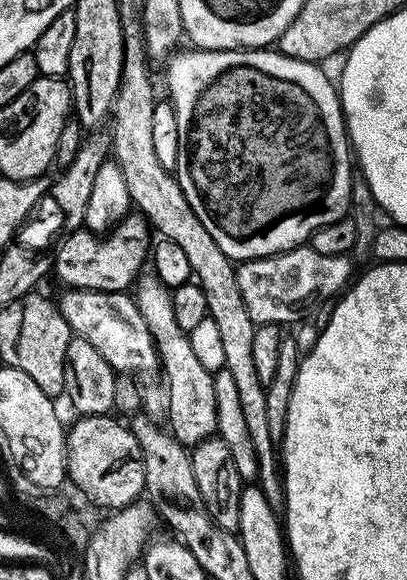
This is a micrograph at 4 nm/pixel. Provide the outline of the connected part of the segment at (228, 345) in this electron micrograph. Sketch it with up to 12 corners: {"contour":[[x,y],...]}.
{"contour":[[140,52],[122,70],[110,150],[132,206],[178,244],[206,292],[270,508],[282,470],[237,263],[154,152],[158,99]]}

